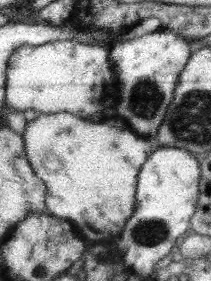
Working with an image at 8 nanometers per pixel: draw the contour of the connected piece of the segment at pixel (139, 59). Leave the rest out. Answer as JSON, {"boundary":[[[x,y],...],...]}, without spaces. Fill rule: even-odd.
{"boundary":[[[170,29],[136,36],[130,40],[114,40],[109,43],[109,58],[119,83],[117,116],[124,116],[128,128],[147,139],[156,137],[168,104],[172,102],[179,75],[188,63],[194,47],[192,41]]]}

